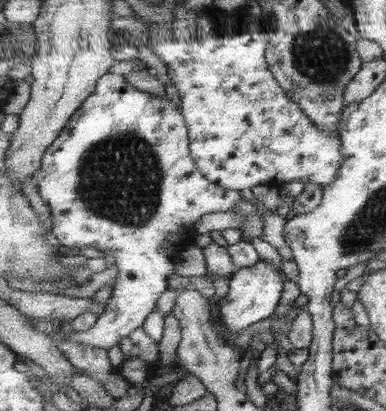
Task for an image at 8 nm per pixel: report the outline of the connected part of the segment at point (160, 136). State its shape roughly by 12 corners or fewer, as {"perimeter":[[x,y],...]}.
{"perimeter":[[108,73],[35,178],[52,234],[113,256],[108,350],[198,222],[244,201],[172,100]]}

